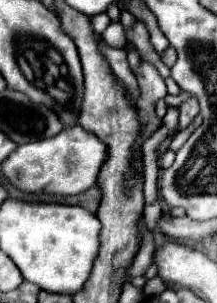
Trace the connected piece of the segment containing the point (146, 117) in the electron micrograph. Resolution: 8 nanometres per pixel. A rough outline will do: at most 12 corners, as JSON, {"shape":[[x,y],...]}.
{"shape":[[144,59],[136,67],[140,99],[136,107],[144,121],[142,141],[162,123],[154,115],[156,99],[166,97],[158,69]]}

